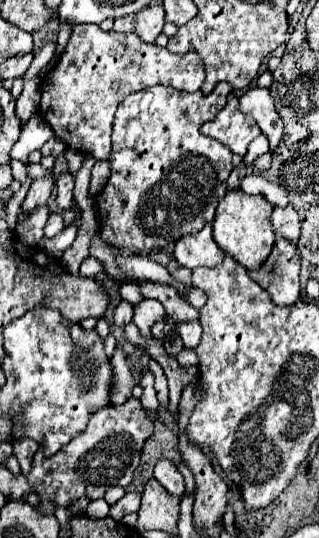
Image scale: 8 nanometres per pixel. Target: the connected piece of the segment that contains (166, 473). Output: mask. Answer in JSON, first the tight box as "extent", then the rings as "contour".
{"extent":[155,459,185,495],"contour":[[[159,459],[155,465],[155,479],[171,493],[171,495],[181,495],[185,491],[183,475],[179,473],[177,465],[171,463],[169,459]]]}

